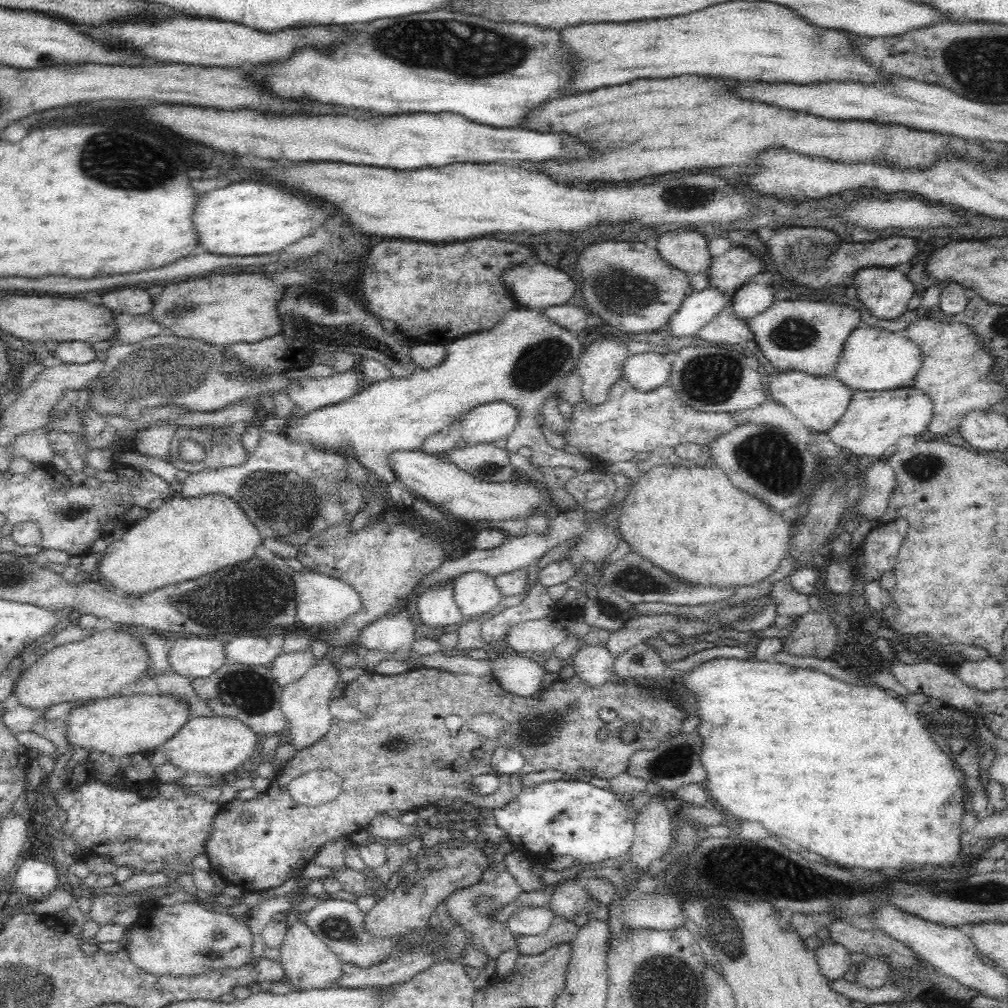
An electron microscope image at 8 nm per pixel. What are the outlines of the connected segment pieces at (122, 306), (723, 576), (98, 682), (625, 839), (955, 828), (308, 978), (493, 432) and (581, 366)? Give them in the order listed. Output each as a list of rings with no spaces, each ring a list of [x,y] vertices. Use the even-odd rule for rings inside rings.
[[[122,286],[114,288],[101,296],[101,304],[117,314],[149,314],[152,310],[152,298],[142,286]]]
[[[662,463],[653,466],[649,471],[642,473],[631,486],[628,496],[623,501],[623,509],[620,512],[618,518],[619,528],[618,532],[621,532],[622,537],[626,540],[631,547],[631,552],[640,554],[642,557],[650,559],[650,563],[658,565],[658,567],[664,569],[665,572],[671,574],[671,576],[684,580],[687,584],[699,584],[699,586],[712,586],[713,588],[742,588],[742,586],[754,586],[758,582],[762,582],[764,578],[768,578],[770,574],[774,574],[775,570],[779,567],[780,561],[787,554],[787,547],[792,536],[792,529],[795,524],[794,521],[785,520],[784,516],[780,512],[775,512],[770,505],[766,505],[764,501],[756,499],[754,495],[738,490],[736,486],[730,484],[730,479],[727,474],[716,466],[670,466],[666,463]]]
[[[130,626],[106,628],[34,658],[14,686],[19,704],[39,709],[60,702],[91,702],[133,687],[136,678],[151,666],[151,660],[142,641],[130,632]]]
[[[575,778],[536,782],[532,786],[525,786],[520,795],[508,802],[504,808],[494,808],[493,813],[495,824],[507,833],[508,842],[526,854],[542,860],[549,860],[552,856],[568,855],[580,863],[598,864],[608,858],[618,859],[631,849],[634,827],[626,807],[616,791],[597,788],[591,783]]]
[[[716,658],[682,673],[676,683],[682,684],[696,699],[700,726],[695,728],[704,738],[704,752],[700,763],[706,771],[706,781],[703,786],[710,793],[712,804],[743,821],[758,820],[770,832],[778,836],[788,836],[810,852],[822,854],[828,860],[840,862],[848,868],[865,868],[880,870],[880,868],[926,868],[926,866],[942,866],[942,864],[957,865],[960,859],[960,822],[964,814],[964,792],[962,780],[955,775],[957,768],[950,756],[943,752],[932,739],[923,721],[922,715],[908,714],[906,705],[890,691],[879,686],[866,684],[859,686],[839,680],[818,670],[793,667],[770,660],[738,660],[738,658]]]
[[[303,918],[287,928],[284,940],[279,946],[282,967],[286,978],[282,982],[293,985],[298,991],[335,986],[342,972],[342,962],[306,925]]]
[[[502,401],[488,402],[472,408],[458,420],[456,435],[462,434],[468,444],[493,443],[508,436],[518,424],[518,409]]]
[[[597,340],[584,348],[576,366],[582,381],[581,400],[590,405],[603,403],[608,398],[610,387],[622,377],[622,366],[628,356],[628,344],[614,340]]]

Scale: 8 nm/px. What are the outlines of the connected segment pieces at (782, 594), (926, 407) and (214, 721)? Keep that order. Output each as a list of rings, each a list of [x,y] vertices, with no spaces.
[[[790,575],[774,584],[773,590],[768,594],[776,608],[776,615],[799,616],[806,614],[810,611],[809,597],[792,590],[788,578]]]
[[[900,387],[881,391],[855,391],[838,422],[827,432],[829,440],[844,449],[850,460],[860,456],[885,458],[899,438],[917,436],[932,420],[932,399],[924,391]]]
[[[228,716],[190,717],[188,722],[163,745],[160,752],[170,757],[169,763],[181,768],[187,774],[203,773],[213,778],[227,778],[235,768],[243,765],[262,750],[261,739],[263,735],[252,731],[250,726],[240,719]]]

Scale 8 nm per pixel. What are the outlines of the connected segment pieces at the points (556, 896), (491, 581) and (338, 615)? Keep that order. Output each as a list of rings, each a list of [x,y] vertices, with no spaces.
[[[566,878],[557,883],[549,906],[555,917],[571,922],[571,918],[585,907],[589,898],[586,887],[577,878]]]
[[[466,572],[453,579],[454,599],[462,611],[462,616],[476,618],[492,610],[500,598],[495,578],[482,572]]]
[[[293,571],[291,576],[292,583],[294,583],[294,593],[296,593],[297,620],[304,625],[305,629],[312,632],[318,631],[343,621],[362,608],[363,601],[358,593],[343,581],[316,571]]]

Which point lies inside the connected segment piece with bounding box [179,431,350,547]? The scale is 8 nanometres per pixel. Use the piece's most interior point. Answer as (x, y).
(287, 488)

